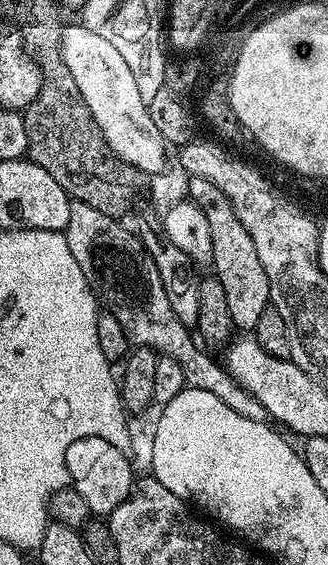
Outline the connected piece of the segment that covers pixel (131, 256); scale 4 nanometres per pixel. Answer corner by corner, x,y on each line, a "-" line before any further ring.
74,201
68,215
68,227
64,230
72,259
80,263
80,271
84,271
87,283
105,312
116,315
120,327
124,327
135,346
143,345
161,356
176,359
189,388
212,391
212,395
228,403
236,415
266,421
266,408
226,370
225,364
218,362
217,365
205,353
207,350
199,344
195,334
177,318
156,264
147,256
139,234
129,233
120,222
88,203

